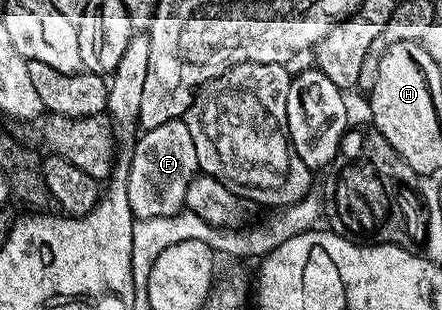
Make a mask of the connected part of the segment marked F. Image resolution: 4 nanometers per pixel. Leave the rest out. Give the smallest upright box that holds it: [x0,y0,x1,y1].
[125,118,199,220]

